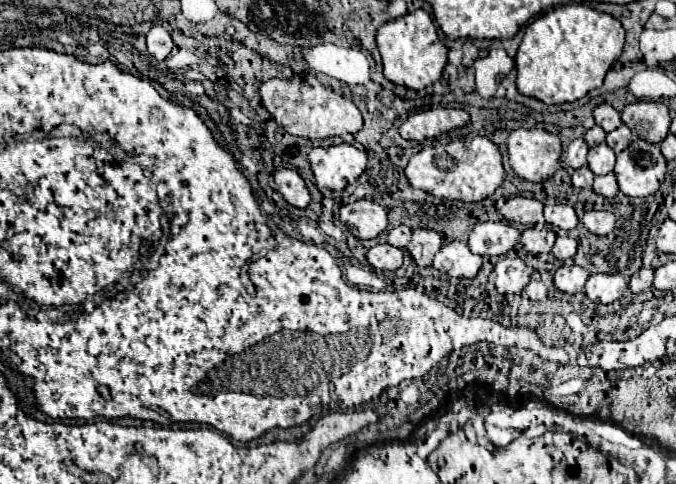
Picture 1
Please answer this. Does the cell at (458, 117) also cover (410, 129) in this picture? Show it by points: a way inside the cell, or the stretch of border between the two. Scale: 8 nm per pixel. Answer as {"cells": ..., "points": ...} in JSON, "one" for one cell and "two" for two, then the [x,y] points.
{"cells":"one","points":[[450,124],[440,113]]}

